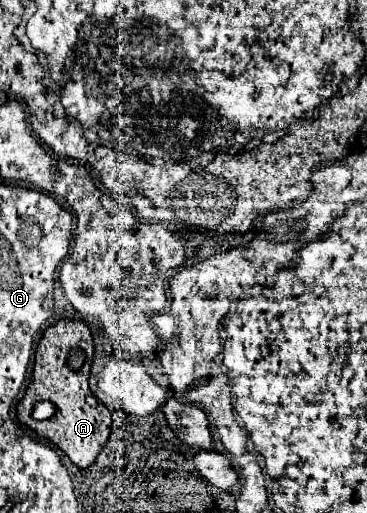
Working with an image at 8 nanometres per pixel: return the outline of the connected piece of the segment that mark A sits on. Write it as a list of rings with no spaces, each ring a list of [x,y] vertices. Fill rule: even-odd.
[[[59,320],[57,324],[45,330],[39,342],[39,348],[35,352],[33,382],[27,388],[23,400],[17,404],[19,422],[35,430],[39,436],[55,442],[69,456],[69,460],[81,470],[87,470],[95,464],[99,452],[103,450],[103,446],[111,436],[111,412],[103,402],[91,396],[91,390],[87,386],[91,364],[93,364],[93,338],[85,322]],[[73,348],[79,348],[85,352],[85,364],[79,370],[73,370],[67,364],[67,358],[71,356]],[[43,400],[55,406],[55,414],[49,420],[35,420],[33,408],[37,402],[43,402]]]

